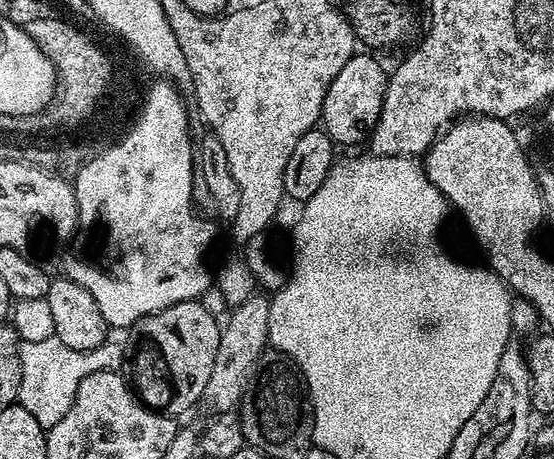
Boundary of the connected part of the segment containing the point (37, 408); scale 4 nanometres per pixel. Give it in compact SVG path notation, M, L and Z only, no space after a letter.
M56 336L39 342L22 341L20 344L20 391L17 404L22 405L24 411L28 411L28 415L32 415L32 419L36 419L36 423L40 423L42 429L51 429L56 423L60 423L60 419L64 419L64 415L68 415L68 407L72 407L80 383L88 379L88 375L105 369L118 371L123 368L123 365L123 346L119 342L117 345L114 339L108 339L100 347L88 351L76 351L72 347L64 347L64 343L60 343L60 339Z

